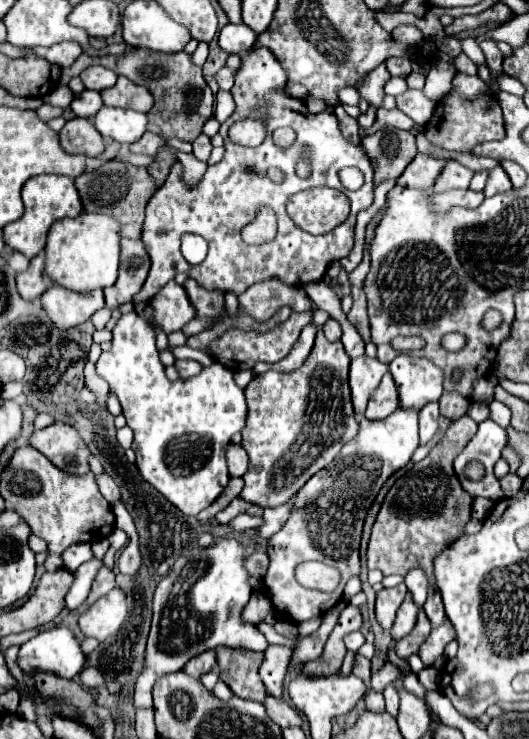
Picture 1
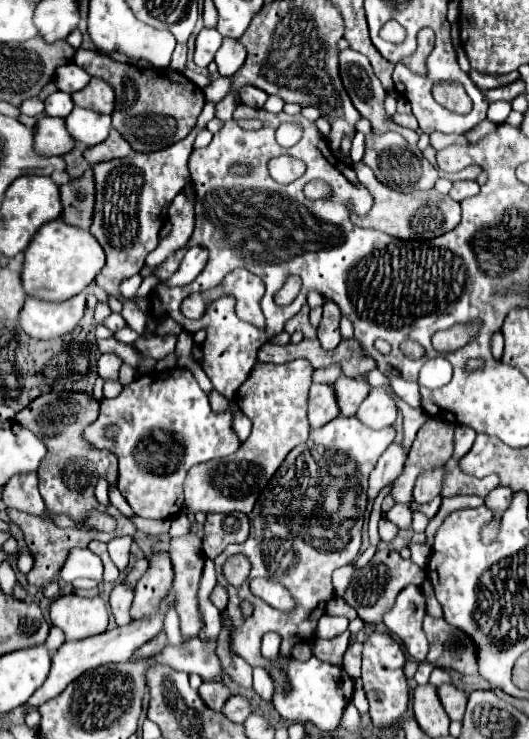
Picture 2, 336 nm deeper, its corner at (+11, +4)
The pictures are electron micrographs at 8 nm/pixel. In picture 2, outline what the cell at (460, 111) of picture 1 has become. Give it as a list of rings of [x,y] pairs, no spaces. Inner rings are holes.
[[[483,120],[483,122],[479,122],[471,132],[467,132],[465,136],[467,136],[467,140],[469,140],[469,142],[479,142],[479,140],[483,140],[487,134],[491,134],[495,128],[497,128],[497,126],[495,126],[493,122]]]

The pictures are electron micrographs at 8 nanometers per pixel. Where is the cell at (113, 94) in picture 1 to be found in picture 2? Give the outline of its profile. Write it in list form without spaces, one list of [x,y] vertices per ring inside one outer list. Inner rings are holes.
[[[91,78],[87,88],[73,94],[75,106],[89,108],[89,110],[95,110],[95,112],[101,112],[101,114],[113,112],[113,100],[115,100],[113,88],[101,78]]]

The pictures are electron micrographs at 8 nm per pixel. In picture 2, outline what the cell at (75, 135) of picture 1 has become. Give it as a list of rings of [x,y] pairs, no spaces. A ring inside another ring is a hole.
[[[43,116],[37,120],[35,136],[33,136],[33,150],[39,156],[63,156],[71,152],[73,146],[75,142],[69,136],[63,118]]]

